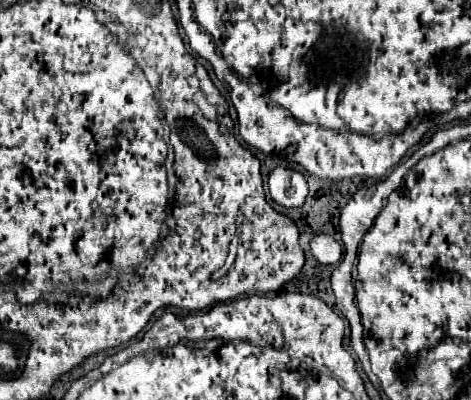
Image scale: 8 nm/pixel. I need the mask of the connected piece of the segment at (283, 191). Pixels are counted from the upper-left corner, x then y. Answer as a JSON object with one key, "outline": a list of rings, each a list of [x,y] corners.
{"outline":[[[277,166],[269,176],[269,196],[275,204],[283,208],[301,208],[307,198],[307,182],[303,174],[291,168]]]}

